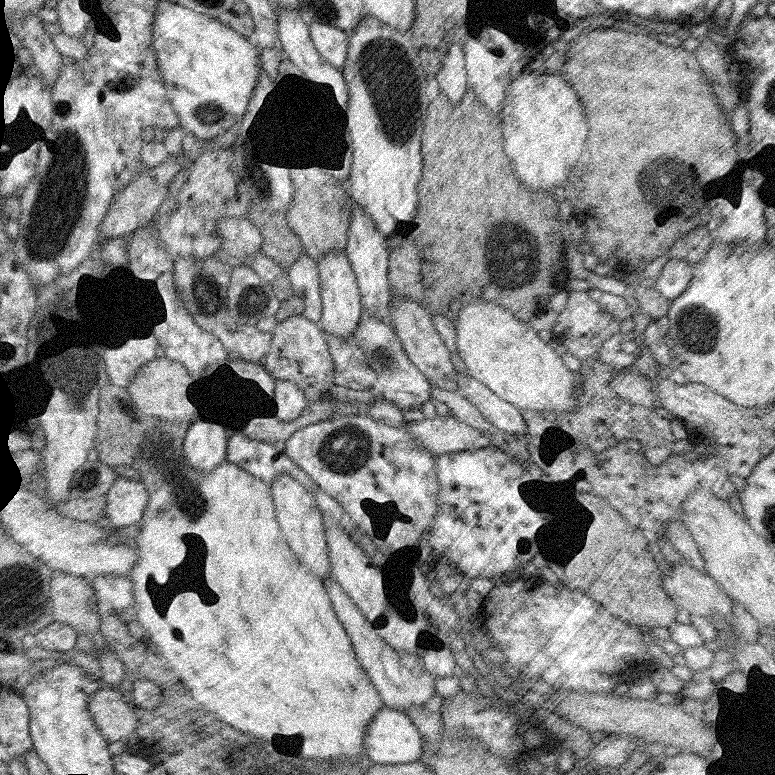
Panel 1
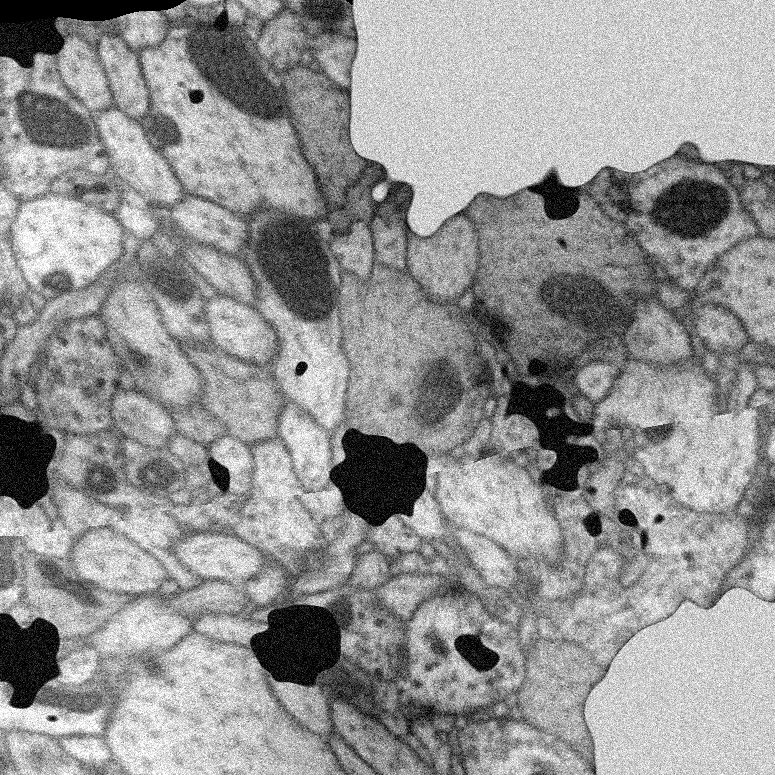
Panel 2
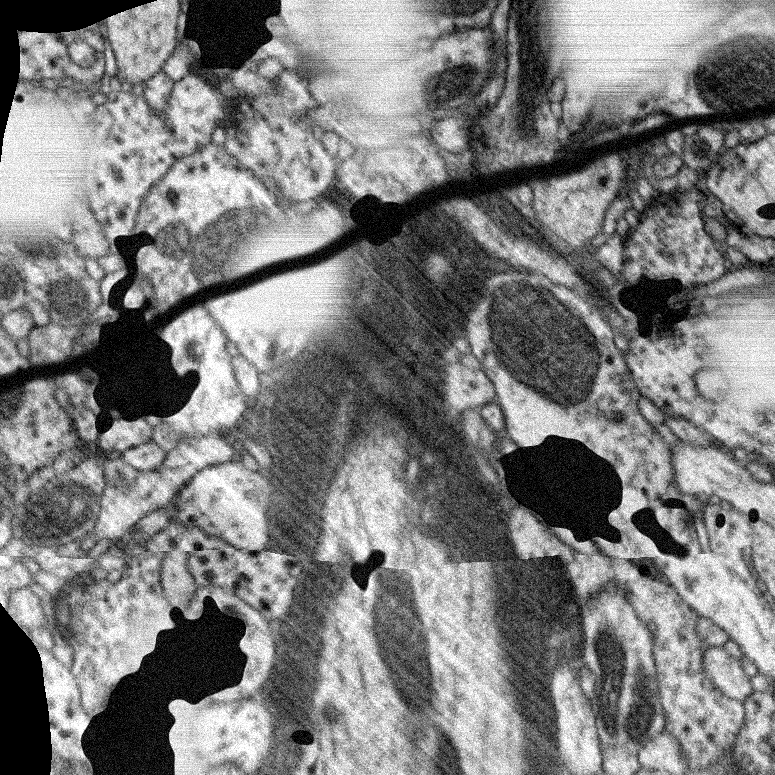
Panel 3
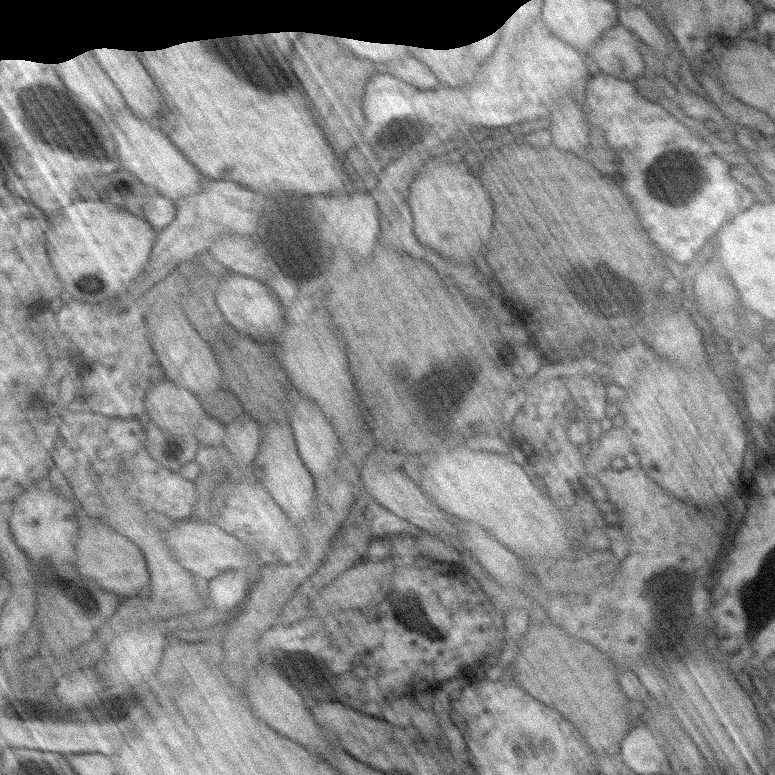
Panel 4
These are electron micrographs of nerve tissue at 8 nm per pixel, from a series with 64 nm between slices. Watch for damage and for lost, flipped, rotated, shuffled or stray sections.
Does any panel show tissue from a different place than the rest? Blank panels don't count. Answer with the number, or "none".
3

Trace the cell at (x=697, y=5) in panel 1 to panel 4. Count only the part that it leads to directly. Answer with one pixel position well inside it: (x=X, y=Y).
(x=521, y=83)

